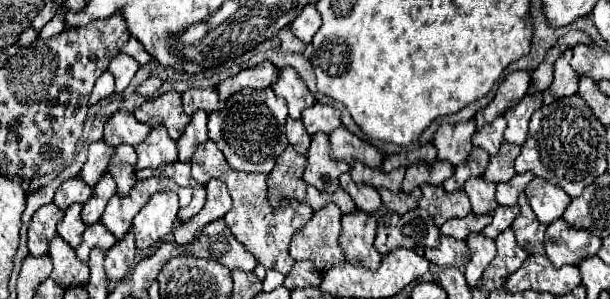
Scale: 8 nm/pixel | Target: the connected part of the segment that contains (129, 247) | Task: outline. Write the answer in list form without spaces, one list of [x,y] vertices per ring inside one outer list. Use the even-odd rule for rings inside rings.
[[[128,230],[122,240],[118,240],[108,252],[104,260],[104,268],[110,280],[118,282],[130,272],[130,264],[136,254],[136,244],[134,244],[134,230]]]

